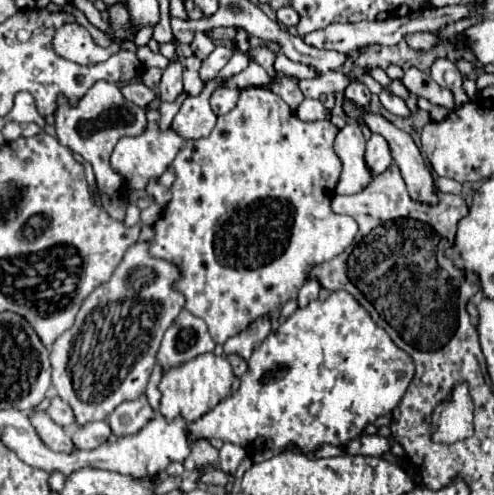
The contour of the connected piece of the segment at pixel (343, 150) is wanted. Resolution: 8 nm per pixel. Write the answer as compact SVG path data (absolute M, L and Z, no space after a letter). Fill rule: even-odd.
M355 121L339 129L335 137L335 153L343 163L343 173L335 193L353 195L367 187L373 175L365 163L365 137Z

